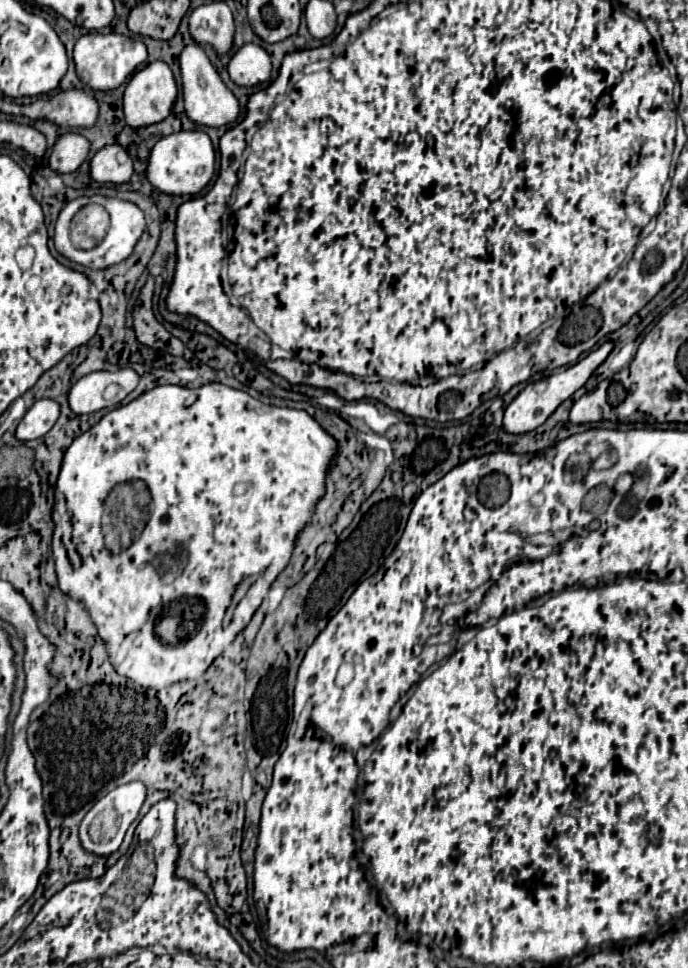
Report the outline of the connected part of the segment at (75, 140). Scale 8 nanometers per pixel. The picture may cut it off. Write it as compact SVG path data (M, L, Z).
M64 134L54 144L50 154L50 168L58 174L70 174L80 168L90 152L90 142L82 134Z

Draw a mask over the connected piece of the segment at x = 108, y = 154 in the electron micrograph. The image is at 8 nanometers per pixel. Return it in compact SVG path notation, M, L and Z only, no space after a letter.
M120 144L104 146L90 160L90 176L98 184L124 184L132 172L132 158Z

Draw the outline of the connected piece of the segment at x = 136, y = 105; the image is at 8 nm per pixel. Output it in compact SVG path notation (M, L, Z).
M152 62L146 68L142 68L140 72L136 72L132 76L132 80L128 82L126 90L124 90L124 118L126 124L130 128L146 128L150 124L158 124L162 120L166 120L174 108L174 100L176 100L178 88L172 76L172 70L168 64L164 62Z

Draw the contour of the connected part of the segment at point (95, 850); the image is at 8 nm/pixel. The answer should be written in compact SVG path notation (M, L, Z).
M128 782L124 786L114 788L102 800L98 800L98 804L94 804L94 808L80 822L80 844L82 844L82 848L90 854L96 854L96 856L114 854L120 848L128 826L136 820L144 798L146 798L146 786L142 782Z

